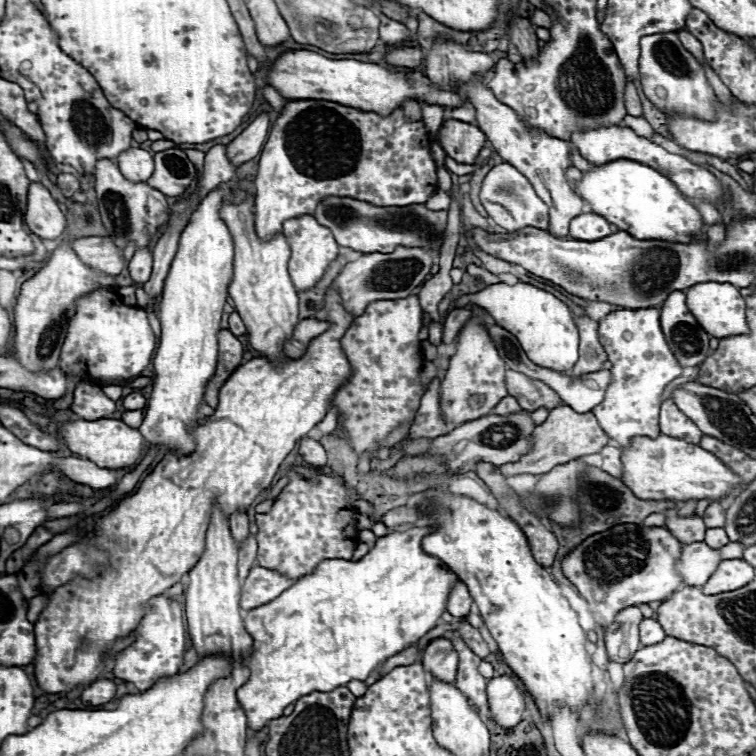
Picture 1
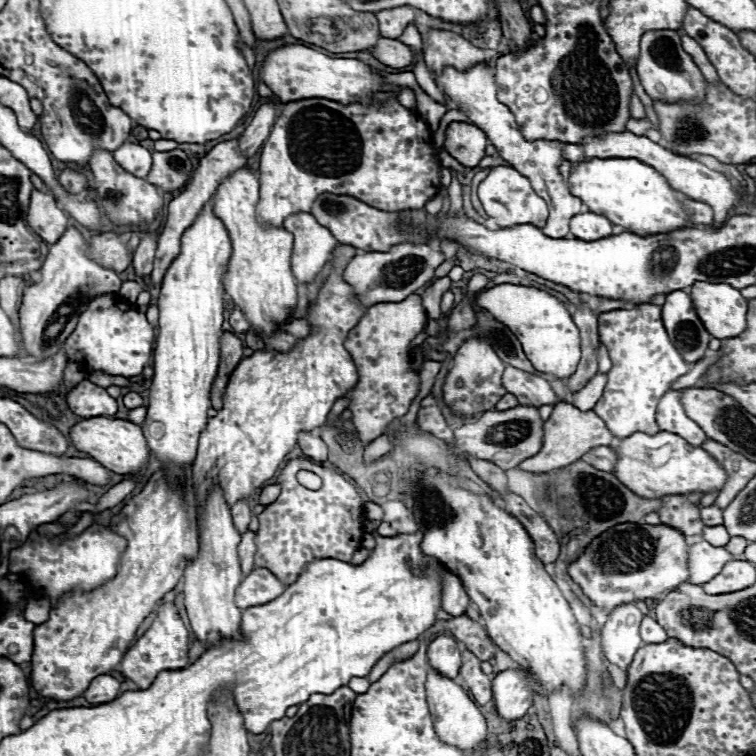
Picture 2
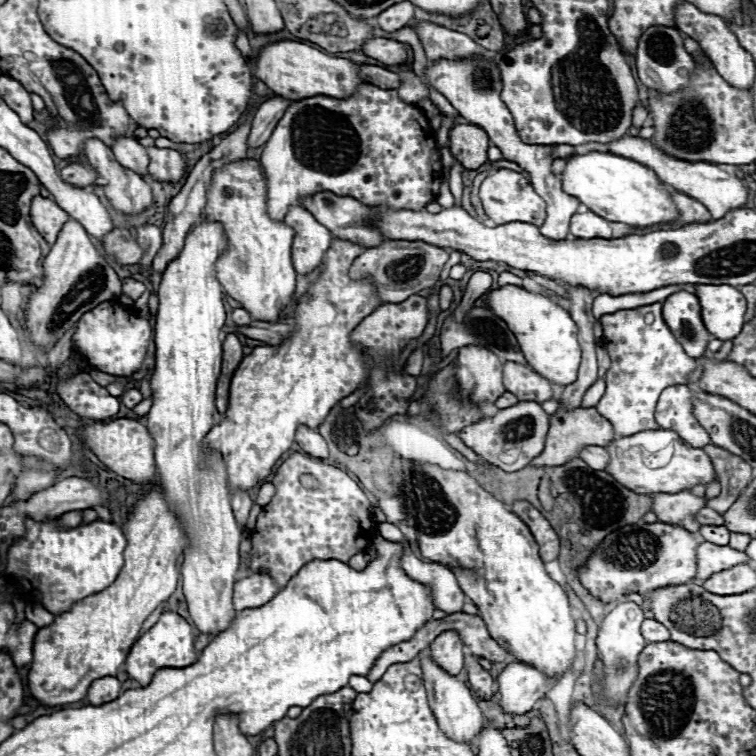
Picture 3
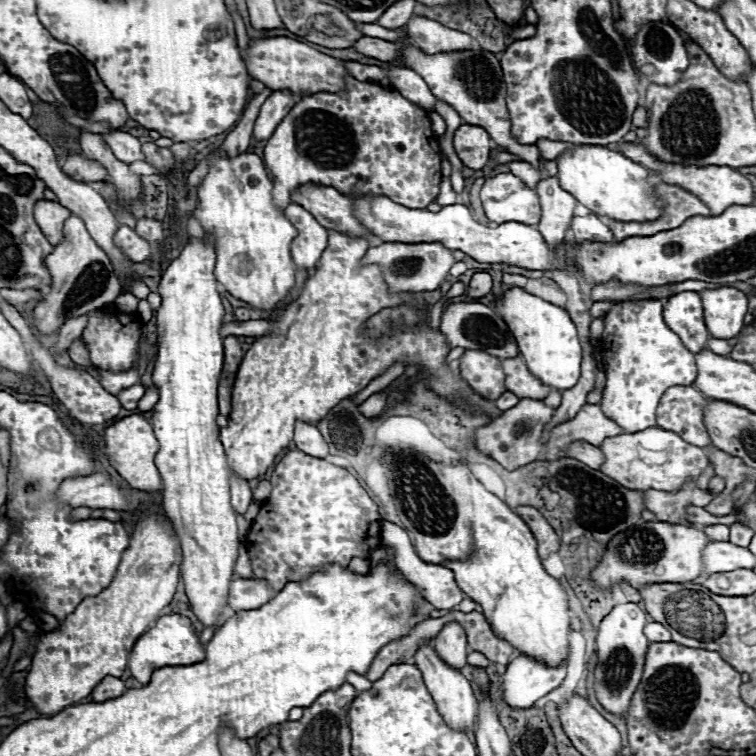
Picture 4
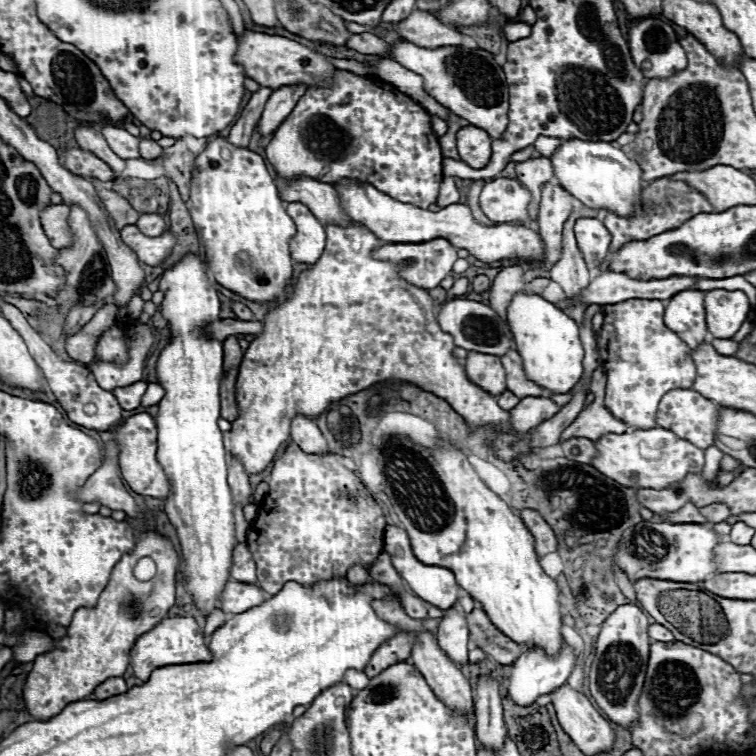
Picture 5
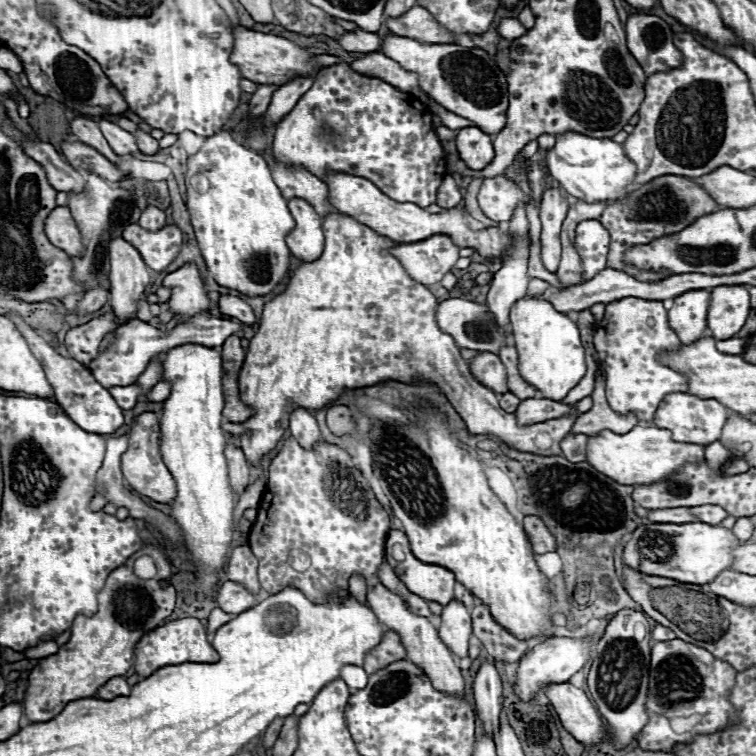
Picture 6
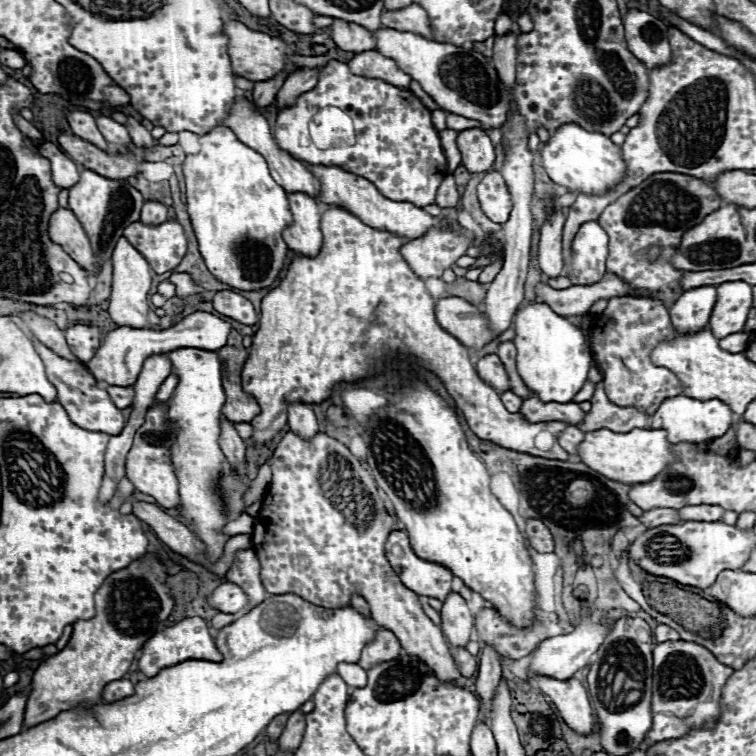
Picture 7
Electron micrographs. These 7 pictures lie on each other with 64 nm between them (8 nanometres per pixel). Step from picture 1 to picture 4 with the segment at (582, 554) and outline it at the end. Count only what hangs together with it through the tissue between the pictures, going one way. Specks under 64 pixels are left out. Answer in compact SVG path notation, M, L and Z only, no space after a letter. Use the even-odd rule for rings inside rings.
M638 522L612 538L602 562L592 572L592 580L602 588L612 588L622 580L634 588L654 582L692 582L704 574L702 552L710 542L702 528L668 522Z

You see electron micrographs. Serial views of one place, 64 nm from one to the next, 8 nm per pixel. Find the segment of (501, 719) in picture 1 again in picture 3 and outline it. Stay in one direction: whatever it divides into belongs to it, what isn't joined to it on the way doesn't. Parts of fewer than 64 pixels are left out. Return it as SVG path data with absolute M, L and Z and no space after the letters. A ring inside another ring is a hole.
M510 662L498 676L500 706L508 714L530 712L534 702L544 698L558 680L560 676L548 676L530 664Z

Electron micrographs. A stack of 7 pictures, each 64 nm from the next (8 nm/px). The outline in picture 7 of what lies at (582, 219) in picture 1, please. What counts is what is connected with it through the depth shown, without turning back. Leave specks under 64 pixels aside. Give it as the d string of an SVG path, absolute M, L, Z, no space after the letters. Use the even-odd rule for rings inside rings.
M584 222L572 240L568 278L572 284L594 284L606 274L608 236L598 222Z

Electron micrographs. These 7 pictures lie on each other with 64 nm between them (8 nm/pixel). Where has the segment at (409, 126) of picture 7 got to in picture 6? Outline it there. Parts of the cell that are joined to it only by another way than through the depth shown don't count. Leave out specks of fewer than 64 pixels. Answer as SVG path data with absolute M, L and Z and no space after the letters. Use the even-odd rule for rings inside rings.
M334 64L326 66L318 72L314 86L298 100L298 104L276 124L276 134L272 142L272 152L278 160L286 164L304 166L314 176L320 176L326 172L346 172L352 176L368 178L374 182L386 196L390 196L396 202L412 202L420 208L426 208L436 202L436 190L446 176L446 154L442 150L442 142L438 140L438 134L432 126L432 114L430 110L412 94L400 92L398 88L386 84L380 78L368 78L350 68L350 64ZM328 112L340 112L348 120L348 138L344 142L334 142L328 136L322 136L322 128L316 128L322 124L324 116Z

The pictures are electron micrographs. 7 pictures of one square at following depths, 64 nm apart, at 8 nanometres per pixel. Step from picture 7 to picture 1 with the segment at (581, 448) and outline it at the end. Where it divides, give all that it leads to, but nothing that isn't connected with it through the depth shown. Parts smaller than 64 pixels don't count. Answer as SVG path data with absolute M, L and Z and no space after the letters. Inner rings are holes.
M660 434L658 438L636 436L630 440L630 446L622 448L622 466L622 482L642 500L718 500L726 494L736 496L740 492L734 490L740 484L740 478L712 452L666 434Z

